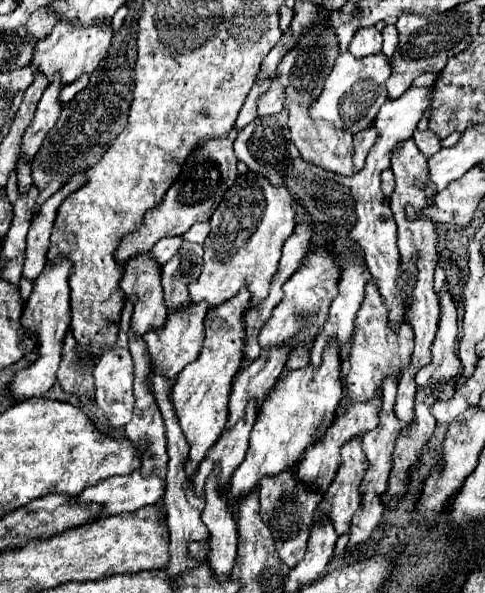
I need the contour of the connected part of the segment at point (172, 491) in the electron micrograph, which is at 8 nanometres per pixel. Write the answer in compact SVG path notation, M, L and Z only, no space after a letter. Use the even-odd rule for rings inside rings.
M153 374L151 378L153 382L153 394L157 398L157 404L163 412L163 420L165 420L165 434L167 434L167 452L169 452L169 462L167 462L167 490L163 494L163 502L165 502L165 512L167 512L167 526L171 532L171 544L169 544L169 564L167 564L167 572L169 576L179 576L185 570L197 568L201 566L197 560L189 558L187 552L187 542L189 540L207 540L209 532L205 528L205 524L201 522L201 512L205 508L205 494L197 494L191 488L191 478L185 472L185 462L189 456L189 444L181 432L179 420L177 420L177 412L175 406L171 406L171 390L173 390L173 380L167 380L167 376L159 376Z

